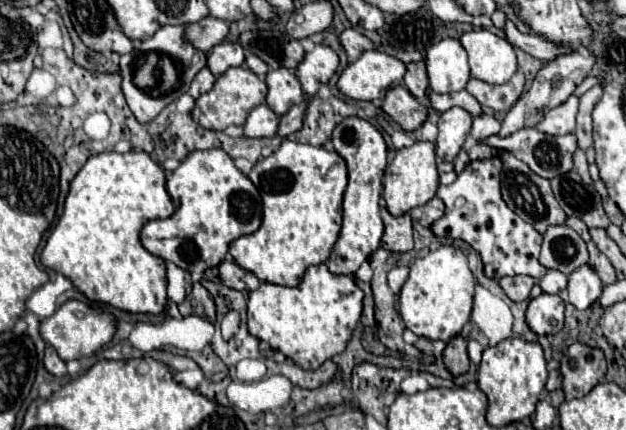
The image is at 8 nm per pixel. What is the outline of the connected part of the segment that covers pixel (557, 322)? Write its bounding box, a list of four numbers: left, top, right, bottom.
[526,293,564,335]

